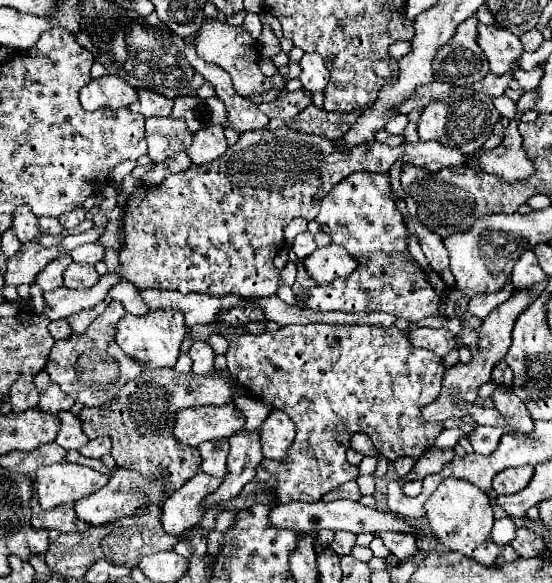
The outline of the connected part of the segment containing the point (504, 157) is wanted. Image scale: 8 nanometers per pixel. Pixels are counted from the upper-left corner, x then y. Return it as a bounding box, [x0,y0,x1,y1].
[481,105,535,181]

